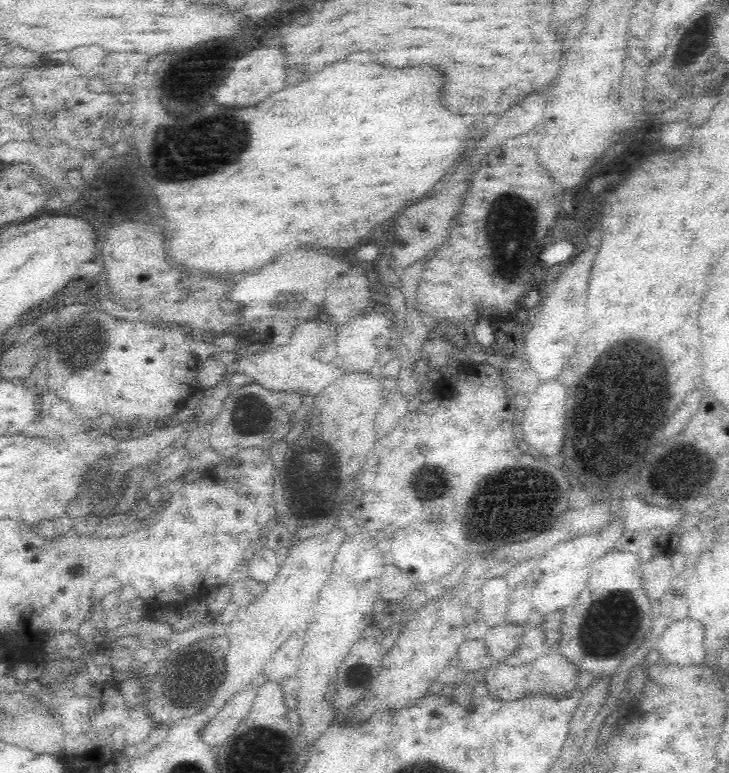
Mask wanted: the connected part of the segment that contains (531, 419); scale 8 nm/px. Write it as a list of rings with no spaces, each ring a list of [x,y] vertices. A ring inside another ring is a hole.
[[[558,380],[546,381],[534,394],[529,395],[530,404],[519,412],[518,416],[518,434],[524,436],[520,438],[524,448],[530,452],[538,452],[542,456],[552,456],[558,454],[562,448],[564,440],[564,410],[567,404],[567,394]],[[524,430],[524,434],[522,434]],[[530,444],[530,446],[528,446]]]

